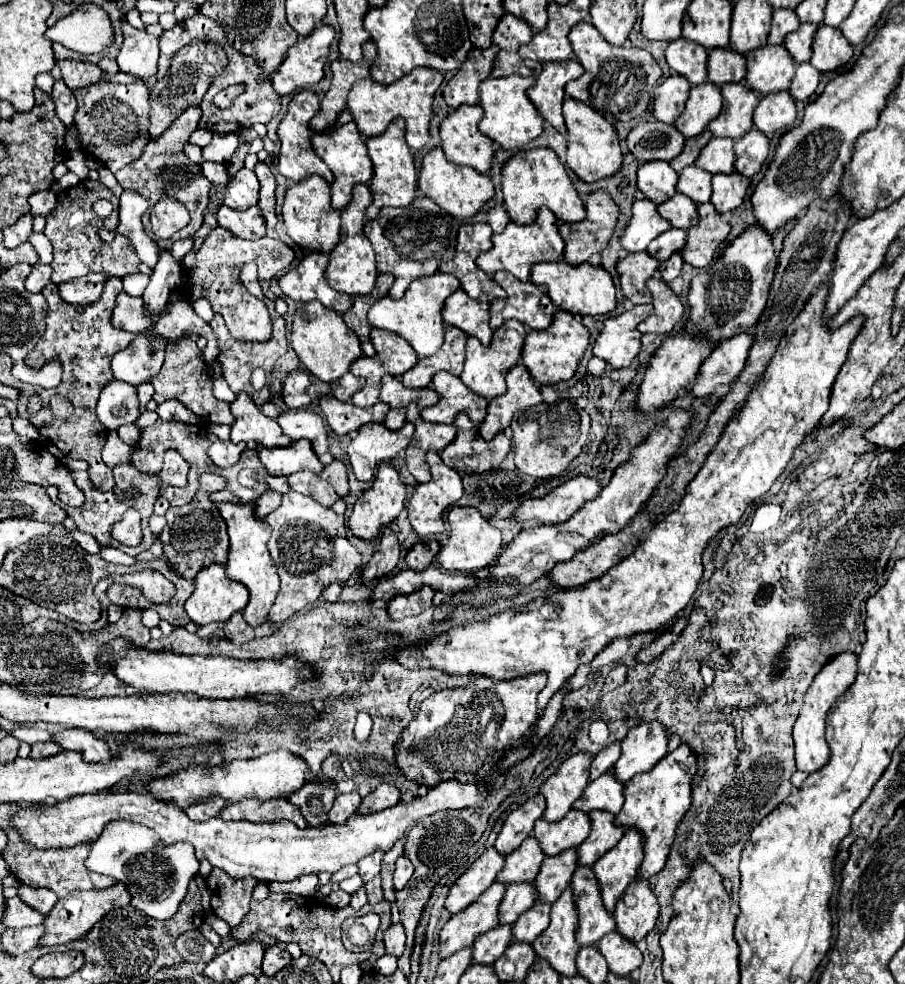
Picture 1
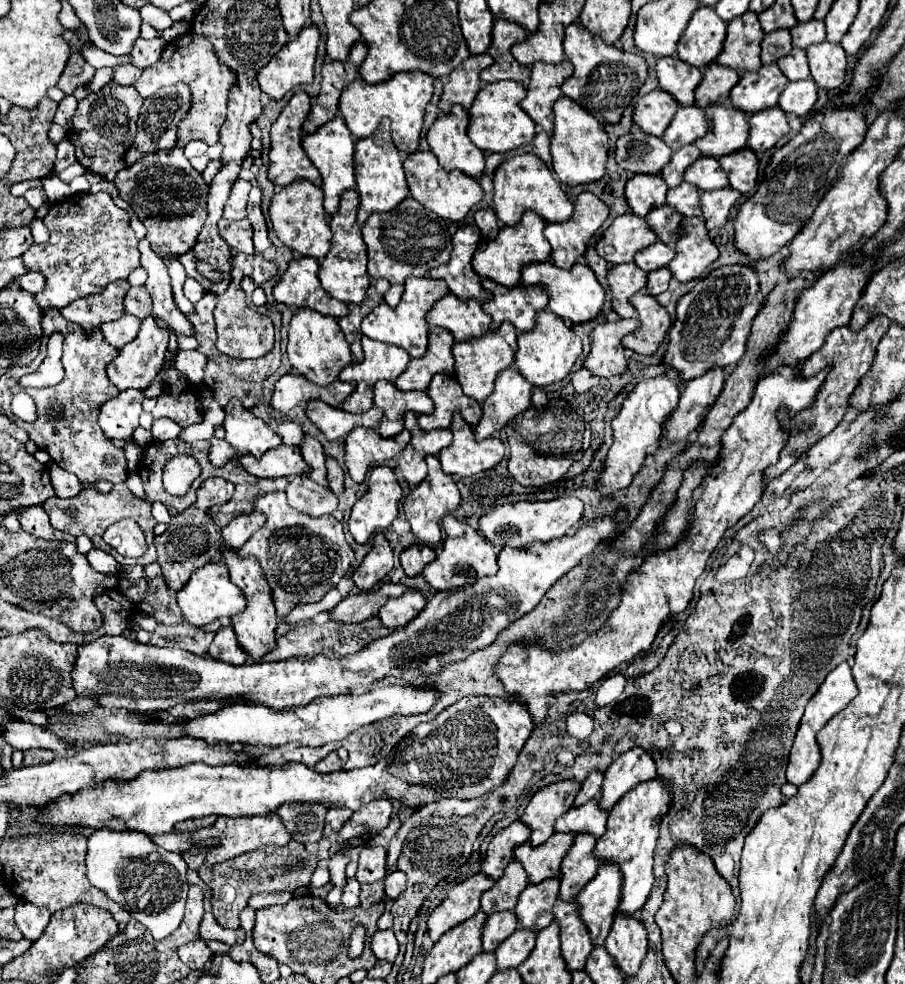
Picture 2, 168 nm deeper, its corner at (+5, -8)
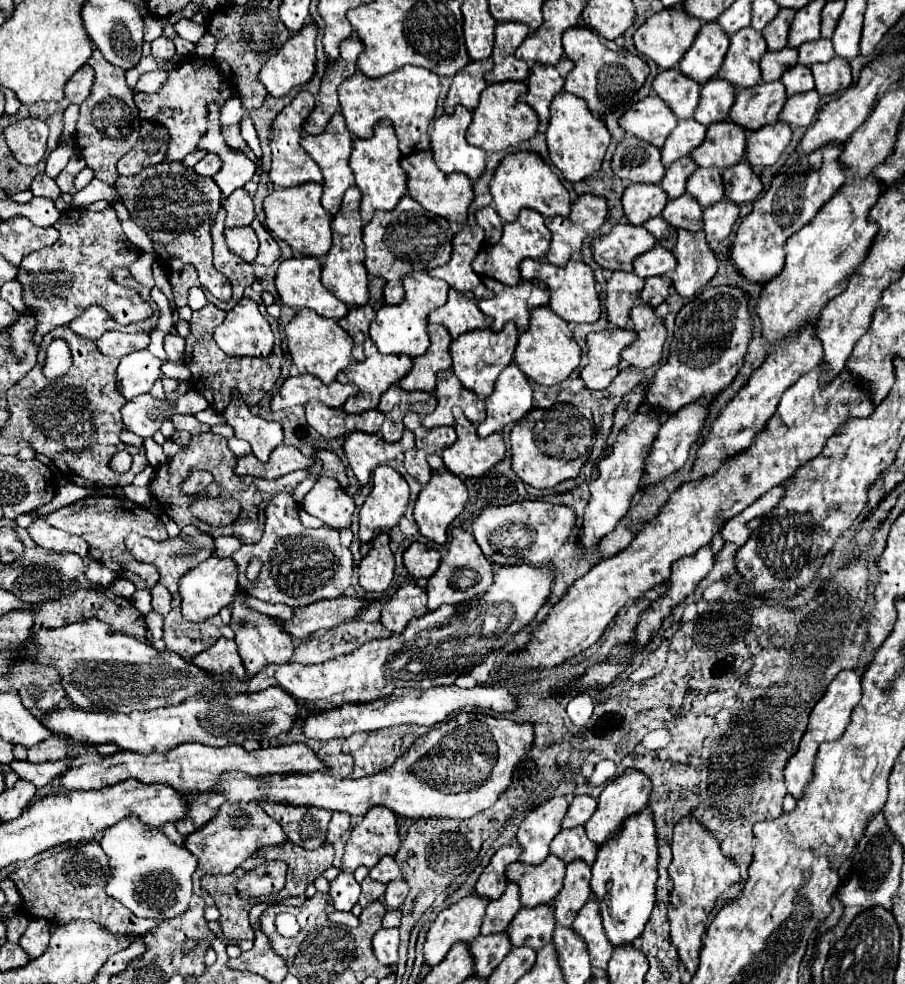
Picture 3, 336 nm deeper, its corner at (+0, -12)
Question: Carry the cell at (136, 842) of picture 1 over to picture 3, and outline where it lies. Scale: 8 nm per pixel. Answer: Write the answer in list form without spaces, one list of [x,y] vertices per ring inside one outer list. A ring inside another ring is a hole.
[[[122,820],[122,824],[114,824],[114,828],[106,830],[100,838],[100,846],[110,860],[110,878],[104,886],[110,898],[122,902],[136,916],[152,920],[170,920],[188,910],[192,872],[198,862],[192,852],[178,848],[162,832],[142,828],[138,820]]]

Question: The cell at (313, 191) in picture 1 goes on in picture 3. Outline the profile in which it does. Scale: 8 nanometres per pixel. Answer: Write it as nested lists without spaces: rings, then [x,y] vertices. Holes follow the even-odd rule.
[[[308,182],[296,188],[276,188],[264,200],[266,212],[266,226],[294,250],[302,252],[304,256],[326,256],[332,246],[332,216],[322,208],[322,186]]]

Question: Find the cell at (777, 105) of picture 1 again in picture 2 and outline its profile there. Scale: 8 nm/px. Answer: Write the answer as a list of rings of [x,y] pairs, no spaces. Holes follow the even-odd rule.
[[[777,106],[767,108],[765,112],[755,112],[749,118],[749,126],[751,130],[749,130],[747,148],[753,152],[765,152],[773,148],[779,142],[779,138],[783,138],[789,132],[787,116]]]

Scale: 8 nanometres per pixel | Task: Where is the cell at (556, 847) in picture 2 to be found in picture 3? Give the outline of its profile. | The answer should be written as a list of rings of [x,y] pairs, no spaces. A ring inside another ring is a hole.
[[[550,854],[542,864],[524,864],[516,860],[506,868],[506,878],[520,886],[522,906],[550,904],[562,888],[566,864],[562,858]]]

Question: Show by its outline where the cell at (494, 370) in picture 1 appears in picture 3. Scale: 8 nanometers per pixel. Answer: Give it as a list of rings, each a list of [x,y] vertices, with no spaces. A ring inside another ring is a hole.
[[[508,322],[500,332],[472,330],[472,332],[458,336],[450,346],[454,374],[474,394],[478,394],[480,398],[488,398],[494,390],[494,382],[496,382],[498,374],[506,366],[510,366],[510,362],[512,362],[512,356],[514,356],[514,350],[516,350],[516,340],[518,340],[518,328],[512,322]]]

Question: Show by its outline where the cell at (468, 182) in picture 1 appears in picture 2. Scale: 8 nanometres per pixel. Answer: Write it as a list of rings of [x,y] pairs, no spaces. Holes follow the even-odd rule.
[[[413,152],[405,158],[403,162],[405,176],[407,176],[407,186],[411,196],[423,204],[427,210],[435,212],[441,218],[447,218],[451,222],[461,222],[465,214],[483,198],[483,190],[479,182],[471,176],[465,176],[463,172],[453,170],[445,172],[439,164],[433,152]]]

